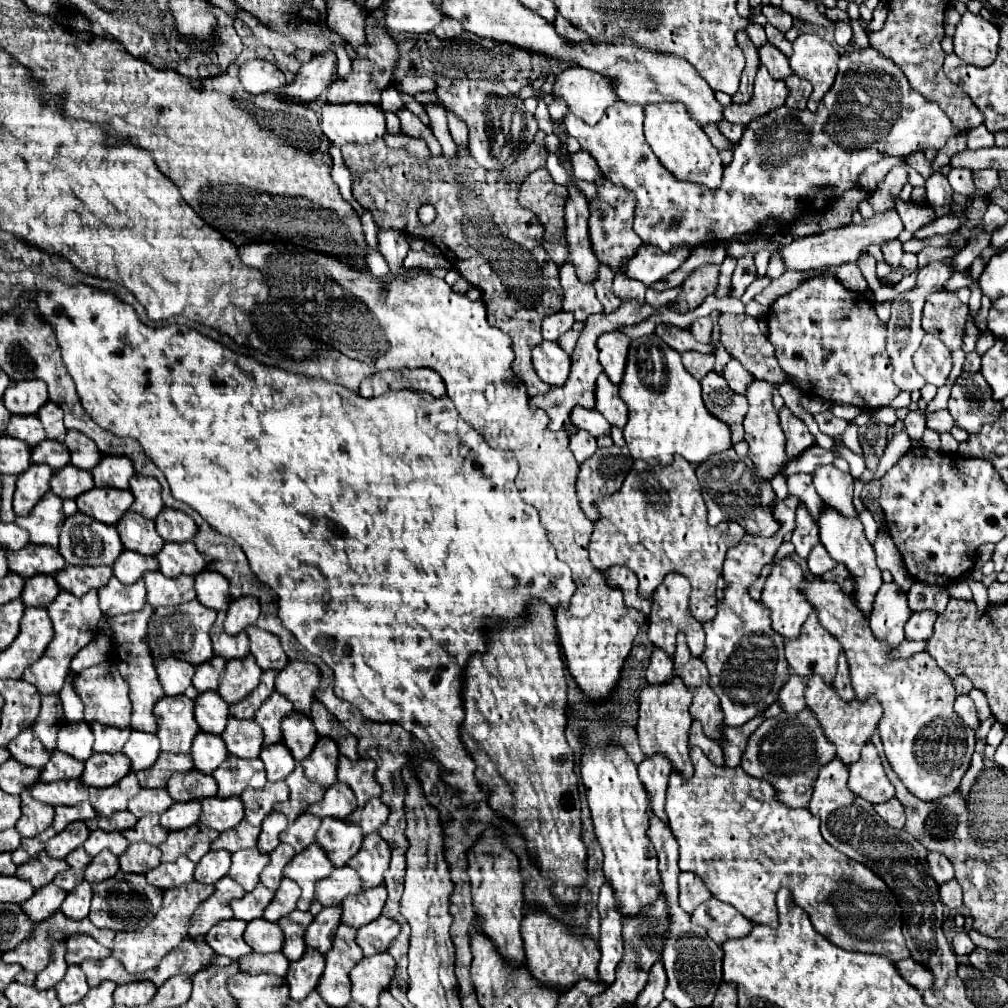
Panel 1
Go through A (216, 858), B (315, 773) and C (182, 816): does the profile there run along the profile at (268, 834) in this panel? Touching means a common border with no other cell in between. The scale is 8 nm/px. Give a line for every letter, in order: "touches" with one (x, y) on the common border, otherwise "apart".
A: apart
B: apart
C: apart

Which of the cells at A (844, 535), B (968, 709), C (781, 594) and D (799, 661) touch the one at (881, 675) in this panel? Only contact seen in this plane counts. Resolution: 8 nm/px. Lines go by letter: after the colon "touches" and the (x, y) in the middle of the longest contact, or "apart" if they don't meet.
A: touches (858, 606)
B: touches (959, 716)
C: touches (805, 596)
D: touches (828, 630)

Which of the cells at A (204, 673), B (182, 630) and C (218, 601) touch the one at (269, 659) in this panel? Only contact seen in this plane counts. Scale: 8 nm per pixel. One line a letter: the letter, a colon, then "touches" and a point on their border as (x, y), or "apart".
A: apart
B: apart
C: apart

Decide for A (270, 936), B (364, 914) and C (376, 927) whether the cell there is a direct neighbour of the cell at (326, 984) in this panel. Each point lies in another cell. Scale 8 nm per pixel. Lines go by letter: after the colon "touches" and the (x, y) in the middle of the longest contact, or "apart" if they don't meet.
A: apart
B: touches (348, 925)
C: touches (358, 944)

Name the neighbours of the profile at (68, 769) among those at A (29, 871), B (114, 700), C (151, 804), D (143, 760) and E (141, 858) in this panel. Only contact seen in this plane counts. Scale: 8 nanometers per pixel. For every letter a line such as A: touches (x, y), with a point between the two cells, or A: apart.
A: apart
B: apart
C: apart
D: apart
E: apart

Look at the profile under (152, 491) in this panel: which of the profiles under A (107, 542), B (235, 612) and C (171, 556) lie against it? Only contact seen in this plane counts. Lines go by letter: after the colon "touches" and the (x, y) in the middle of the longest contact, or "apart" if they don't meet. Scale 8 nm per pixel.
A: apart
B: apart
C: apart

